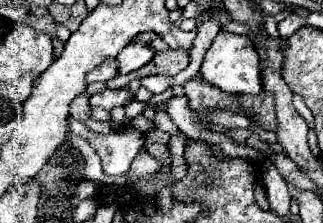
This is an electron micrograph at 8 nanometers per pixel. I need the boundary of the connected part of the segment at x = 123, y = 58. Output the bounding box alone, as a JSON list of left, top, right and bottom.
[116,43,154,75]

